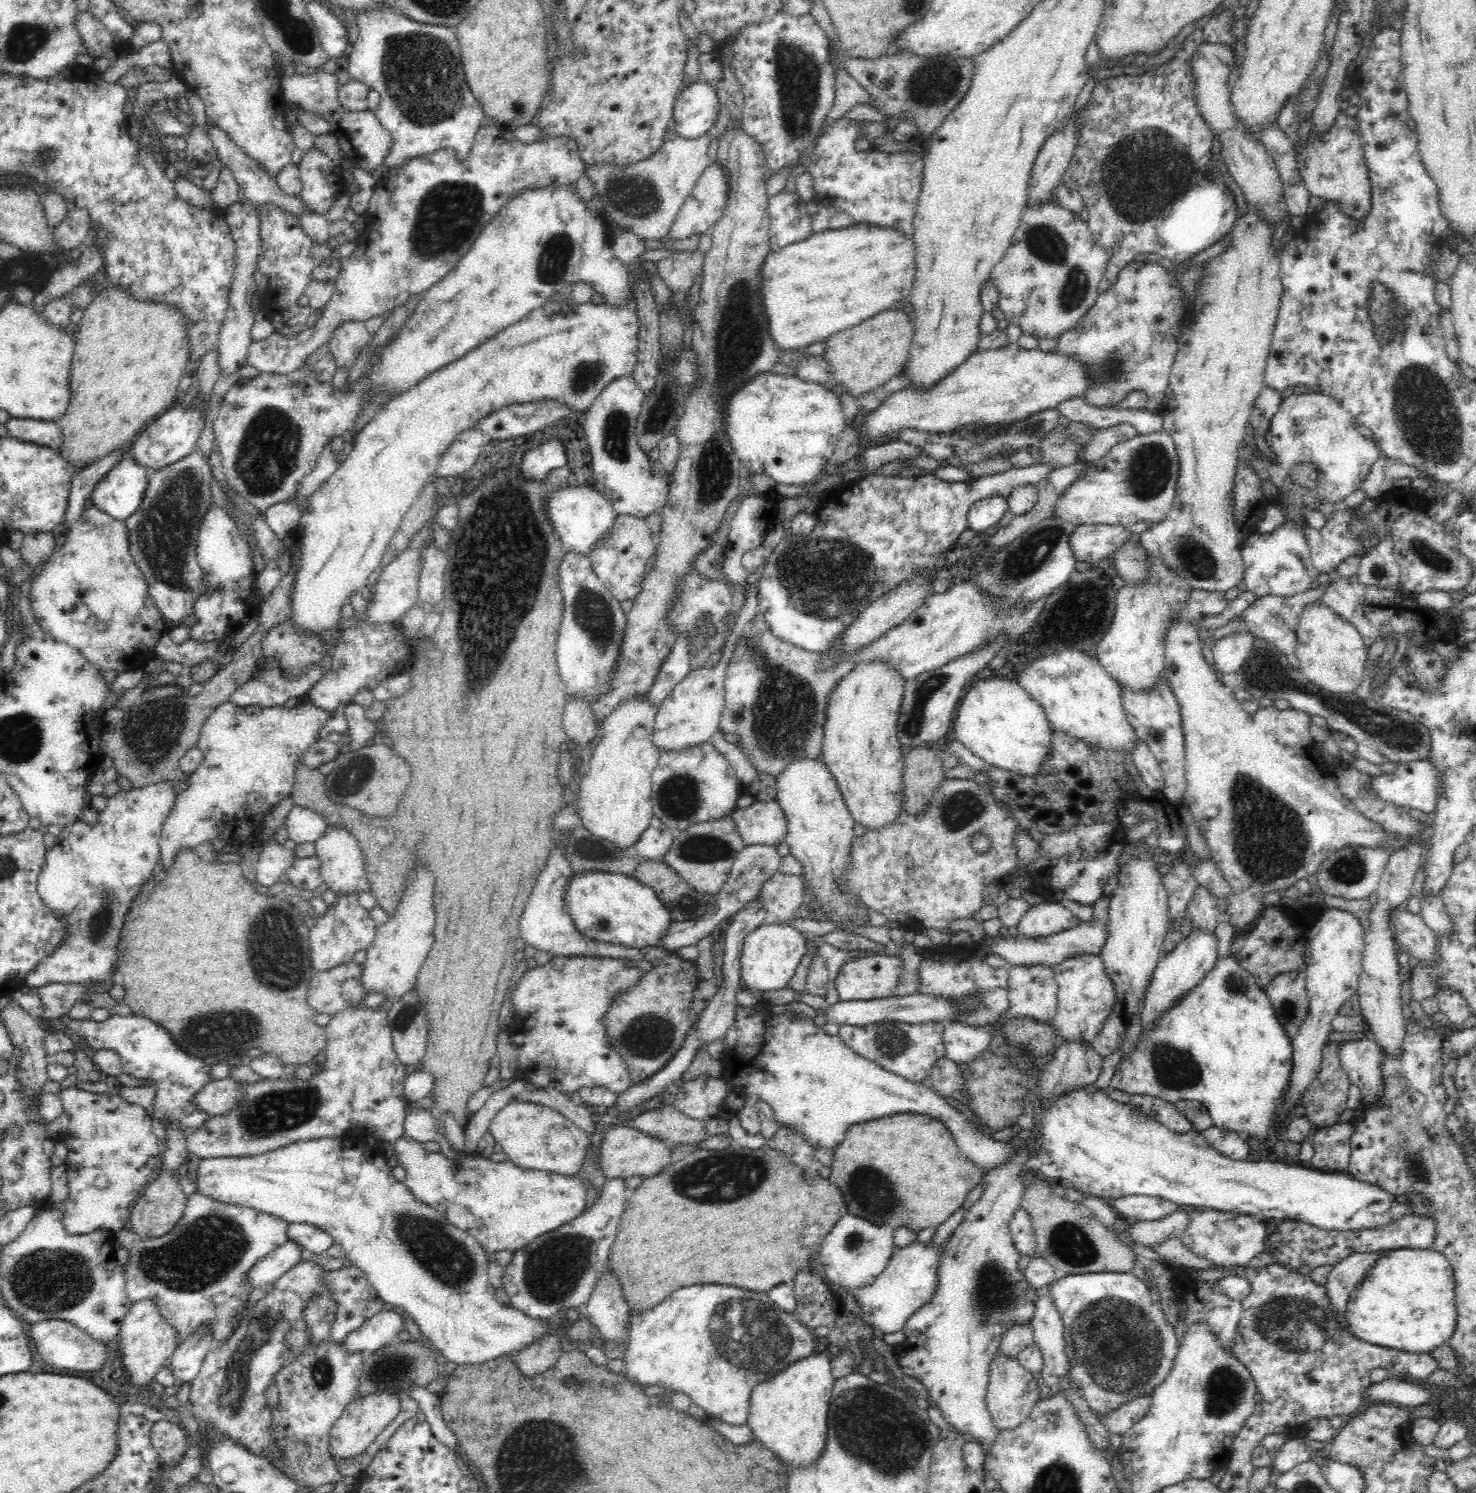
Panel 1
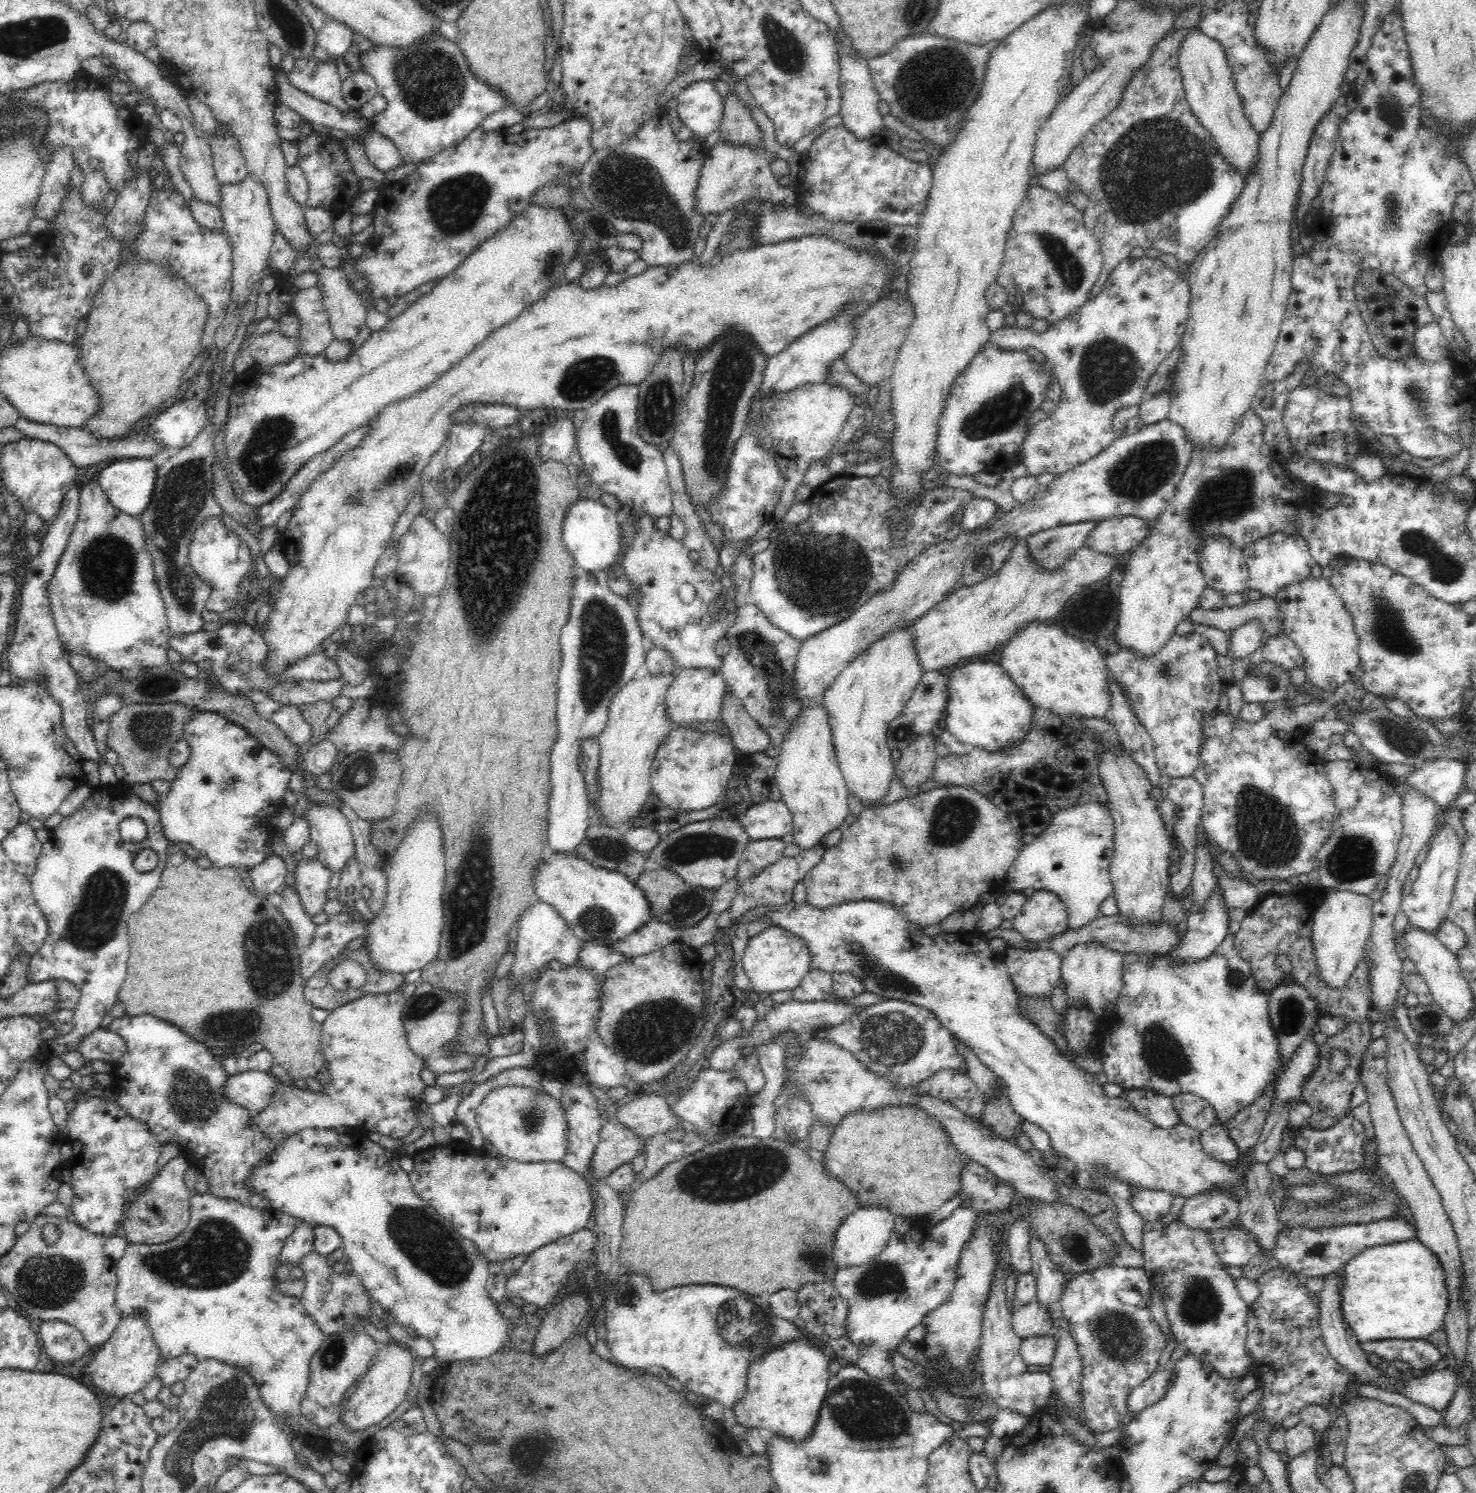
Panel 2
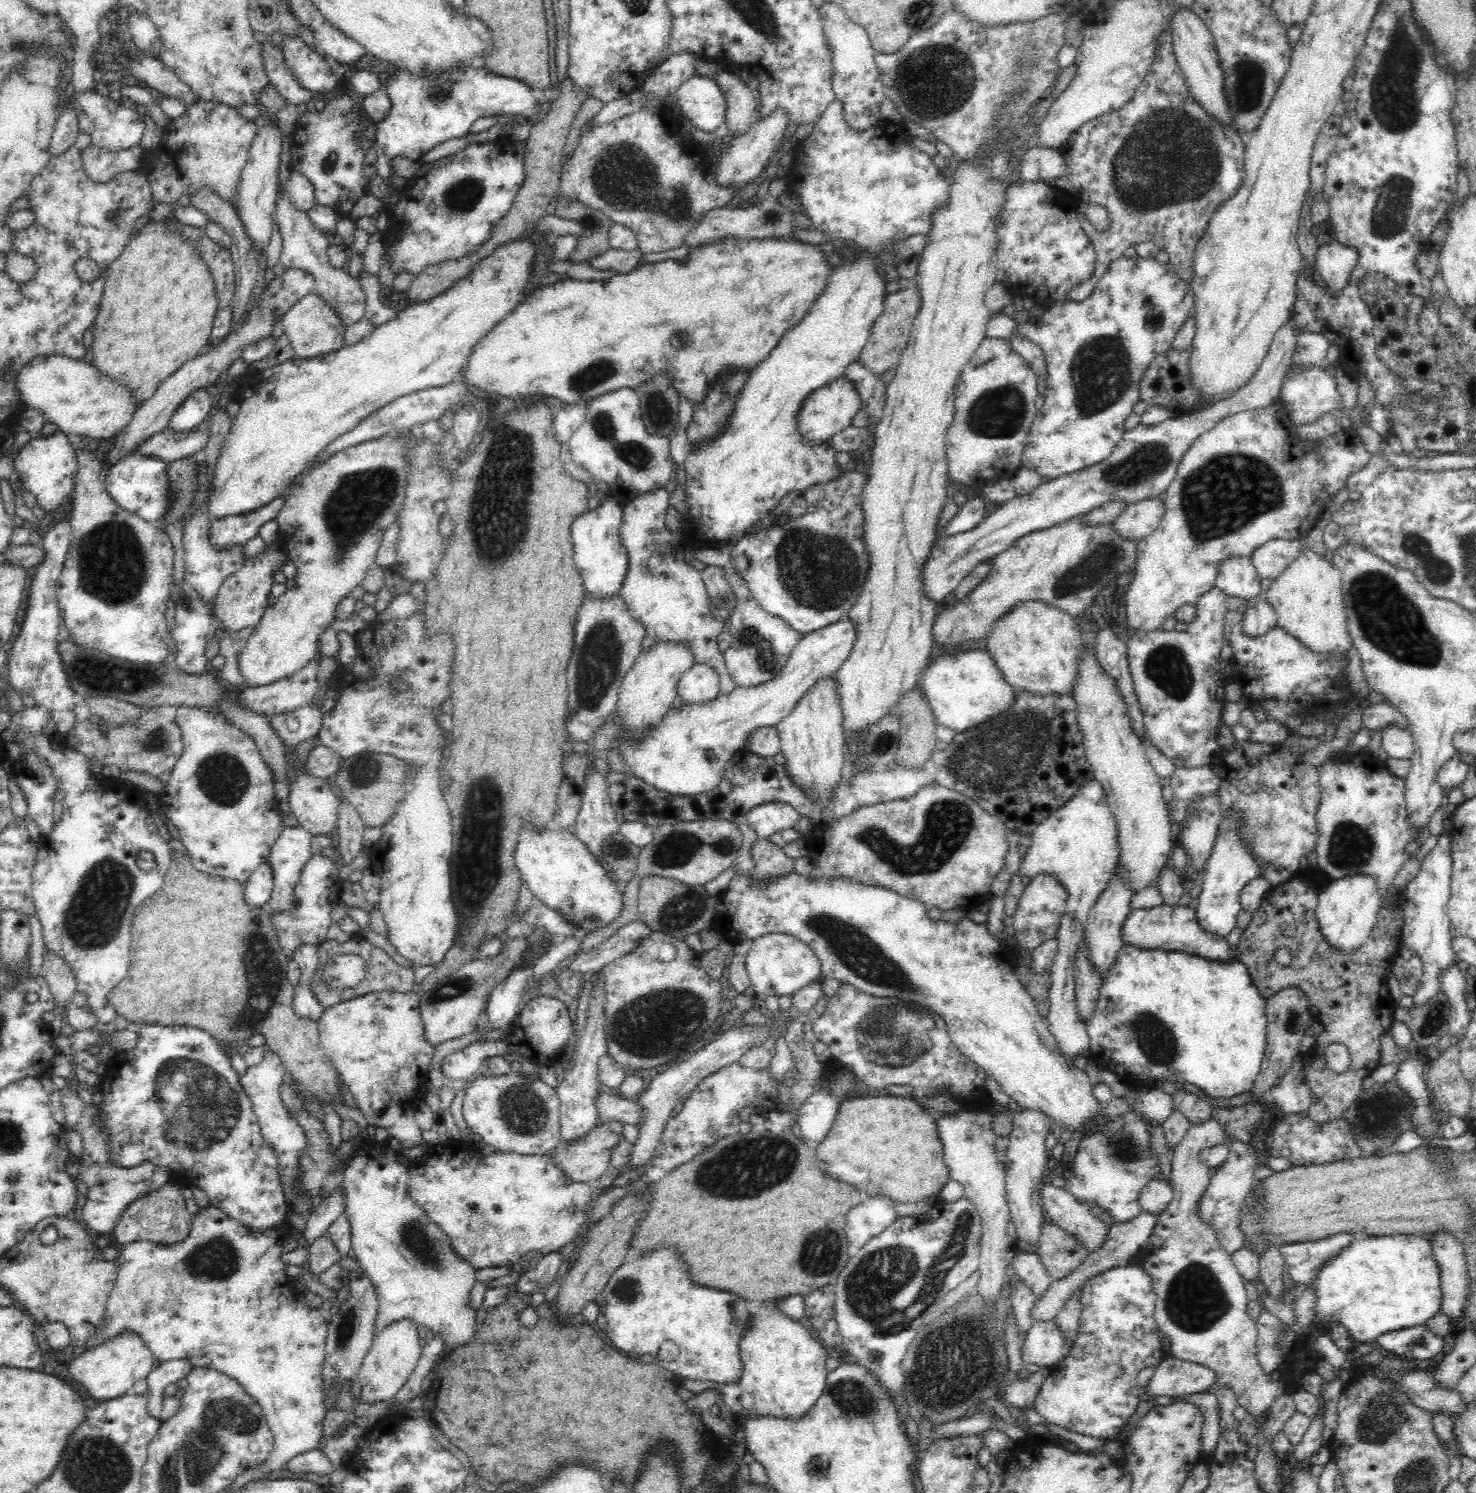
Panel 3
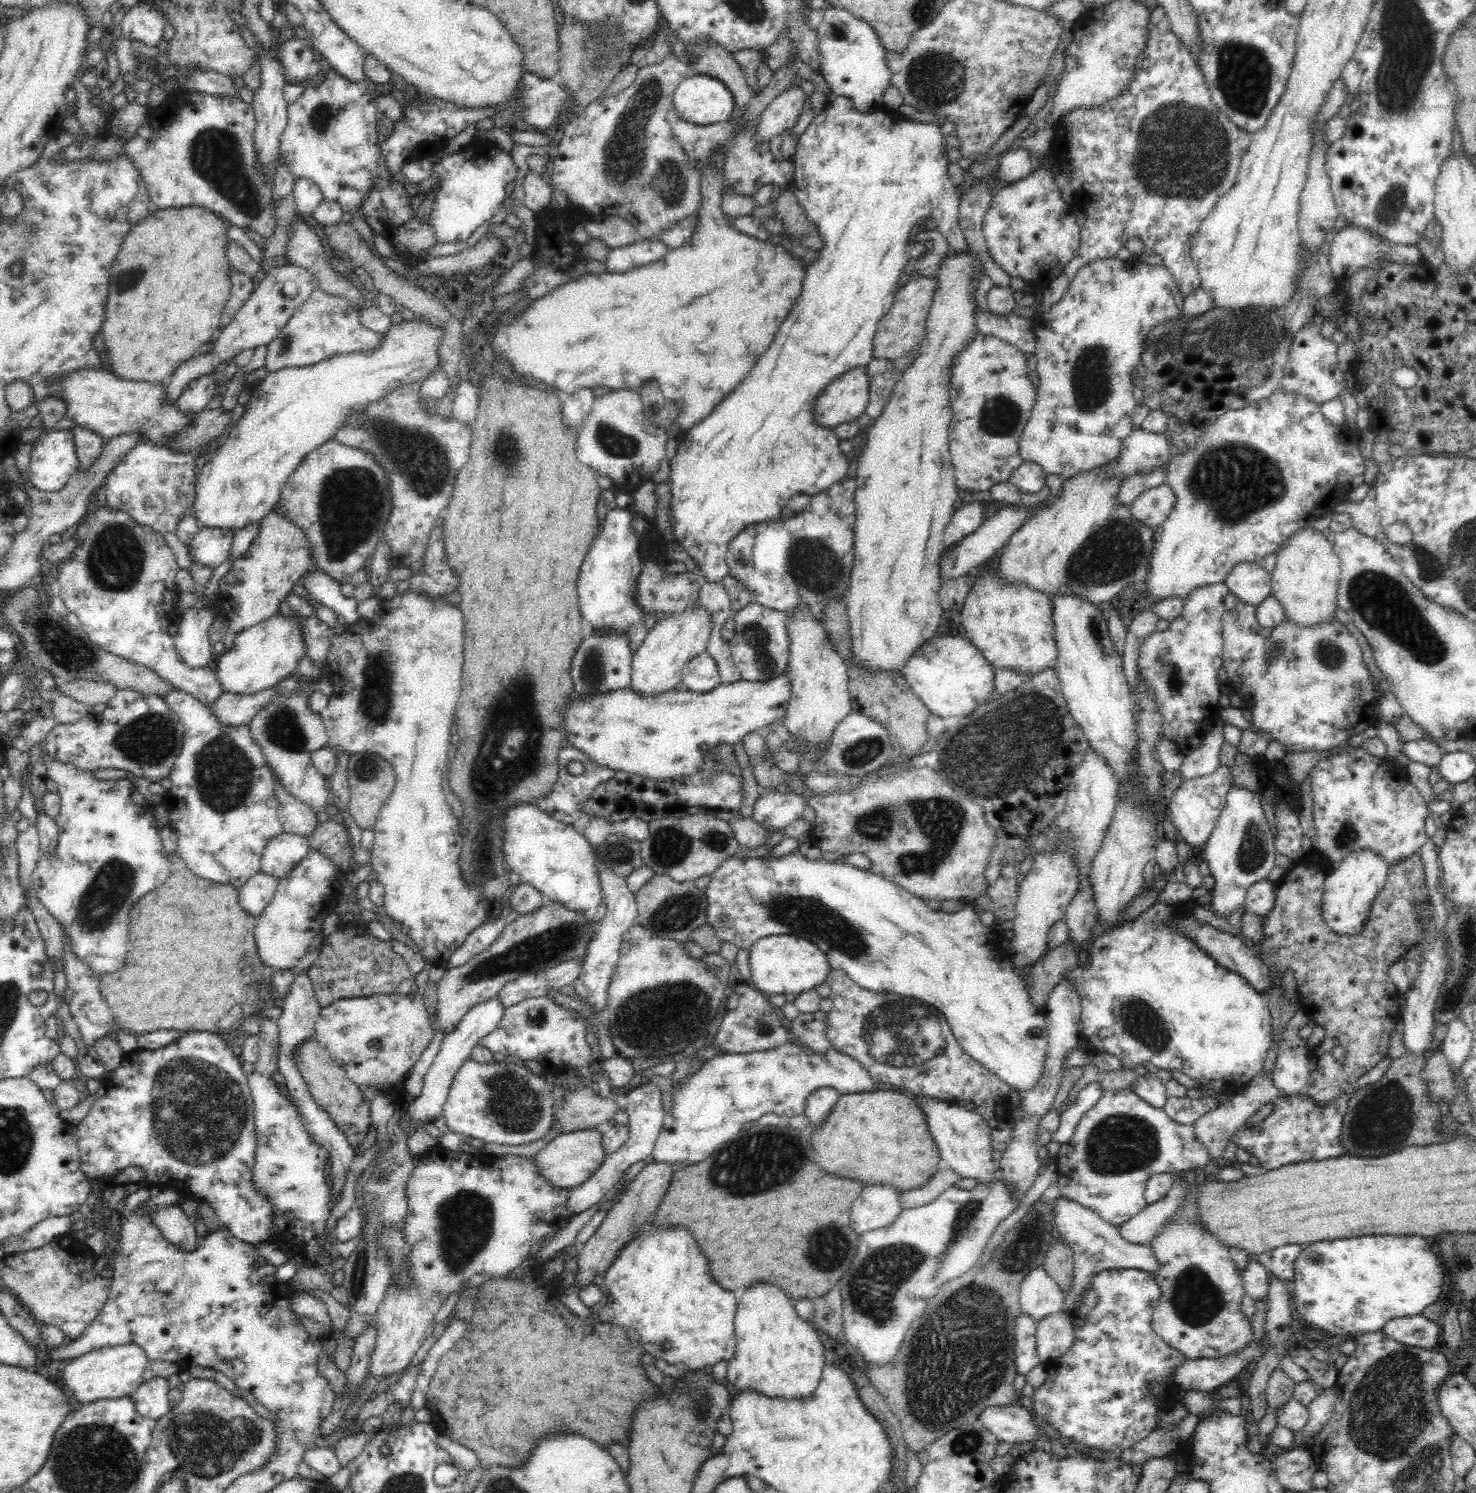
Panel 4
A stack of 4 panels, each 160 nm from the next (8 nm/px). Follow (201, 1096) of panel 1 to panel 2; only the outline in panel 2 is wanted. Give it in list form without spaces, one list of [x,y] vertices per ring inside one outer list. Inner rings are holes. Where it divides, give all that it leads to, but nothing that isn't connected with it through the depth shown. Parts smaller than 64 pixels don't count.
[[[249,1069],[226,1078],[226,1082],[222,1086],[222,1095],[226,1101],[230,1101],[254,1115],[256,1112],[264,1110],[264,1106],[268,1106],[268,1098],[272,1096],[278,1083],[270,1072]]]

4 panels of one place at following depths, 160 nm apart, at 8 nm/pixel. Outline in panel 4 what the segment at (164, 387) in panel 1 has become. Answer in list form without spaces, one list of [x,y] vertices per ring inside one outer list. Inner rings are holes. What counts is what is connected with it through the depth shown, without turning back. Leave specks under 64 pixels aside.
[[[189,205],[172,209],[152,208],[149,216],[144,218],[138,226],[134,226],[130,233],[126,235],[118,257],[111,266],[112,274],[108,284],[108,302],[106,302],[104,320],[102,320],[99,333],[104,340],[104,346],[106,346],[104,353],[108,358],[108,366],[112,368],[112,372],[118,378],[134,382],[164,383],[180,364],[198,354],[198,348],[202,344],[210,342],[213,333],[219,328],[222,310],[224,310],[225,302],[228,300],[228,272],[231,267],[225,252],[226,242],[228,242],[226,232],[227,229],[224,224],[214,216],[212,211],[197,205]]]

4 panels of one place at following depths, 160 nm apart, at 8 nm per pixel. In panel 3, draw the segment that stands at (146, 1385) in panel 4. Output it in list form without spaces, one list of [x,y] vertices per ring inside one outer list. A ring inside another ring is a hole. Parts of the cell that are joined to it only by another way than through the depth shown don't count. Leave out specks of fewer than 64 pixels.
[[[176,1358],[174,1360],[161,1362],[158,1366],[152,1369],[152,1372],[145,1378],[148,1383],[148,1414],[154,1418],[159,1418],[163,1407],[164,1388],[168,1384],[174,1384],[181,1378],[186,1378],[193,1366],[188,1362],[188,1359]]]

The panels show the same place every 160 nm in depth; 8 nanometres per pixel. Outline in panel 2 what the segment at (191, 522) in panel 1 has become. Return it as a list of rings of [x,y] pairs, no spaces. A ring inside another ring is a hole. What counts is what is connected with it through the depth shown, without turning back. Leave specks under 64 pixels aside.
[[[210,421],[186,448],[180,449],[174,456],[158,460],[152,496],[148,506],[145,506],[138,516],[144,529],[144,551],[148,551],[152,557],[154,580],[160,596],[164,599],[165,615],[172,635],[192,634],[202,628],[200,614],[204,612],[212,587],[192,568],[189,561],[189,544],[195,530],[205,518],[220,515],[222,522],[248,545],[252,559],[258,561],[259,579],[268,577],[271,581],[282,580],[272,578],[263,560],[265,552],[262,552],[258,538],[248,533],[246,528],[230,515],[226,515],[215,499],[214,437]]]

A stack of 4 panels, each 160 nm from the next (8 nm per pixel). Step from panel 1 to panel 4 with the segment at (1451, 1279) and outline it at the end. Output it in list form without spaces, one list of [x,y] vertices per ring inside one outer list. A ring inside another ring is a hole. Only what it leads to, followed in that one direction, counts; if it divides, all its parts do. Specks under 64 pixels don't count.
[[[1358,1235],[1352,1238],[1338,1238],[1329,1241],[1315,1242],[1305,1245],[1301,1255],[1295,1262],[1295,1277],[1293,1308],[1295,1316],[1304,1318],[1310,1325],[1316,1326],[1320,1330],[1325,1330],[1328,1334],[1368,1334],[1382,1331],[1387,1322],[1393,1321],[1395,1318],[1406,1318],[1416,1315],[1422,1315],[1424,1310],[1431,1304],[1438,1303],[1442,1294],[1445,1294],[1447,1281],[1439,1255],[1433,1240],[1418,1235]]]

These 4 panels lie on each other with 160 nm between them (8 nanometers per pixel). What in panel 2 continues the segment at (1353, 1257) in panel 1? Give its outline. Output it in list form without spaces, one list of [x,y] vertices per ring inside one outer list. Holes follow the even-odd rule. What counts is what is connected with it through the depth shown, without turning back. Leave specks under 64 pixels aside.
[[[1343,1269],[1337,1272],[1332,1272],[1328,1276],[1324,1276],[1324,1288],[1320,1292],[1319,1300],[1319,1325],[1321,1328],[1321,1335],[1323,1336],[1323,1343],[1326,1345],[1327,1351],[1332,1355],[1332,1358],[1338,1361],[1348,1372],[1355,1374],[1362,1383],[1369,1382],[1369,1384],[1378,1386],[1380,1388],[1387,1388],[1388,1391],[1396,1392],[1400,1390],[1400,1386],[1404,1384],[1404,1380],[1394,1380],[1388,1378],[1386,1374],[1382,1374],[1379,1369],[1372,1367],[1368,1361],[1369,1355],[1360,1349],[1359,1342],[1352,1329],[1348,1326],[1346,1319],[1342,1312],[1342,1286]]]

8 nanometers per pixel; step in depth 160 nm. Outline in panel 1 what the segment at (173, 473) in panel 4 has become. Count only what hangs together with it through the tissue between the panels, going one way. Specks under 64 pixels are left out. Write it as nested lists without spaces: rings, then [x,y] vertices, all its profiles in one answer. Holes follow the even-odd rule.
[[[130,456],[122,459],[91,492],[92,505],[116,521],[125,521],[138,510],[149,474]]]

